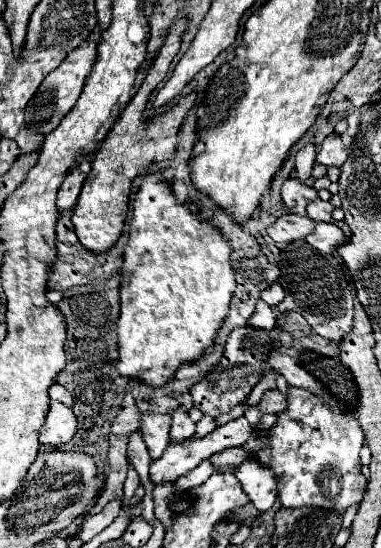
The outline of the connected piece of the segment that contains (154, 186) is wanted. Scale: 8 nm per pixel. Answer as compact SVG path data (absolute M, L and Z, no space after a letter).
M151 175L141 183L133 199L133 219L129 223L129 243L123 253L121 271L121 313L117 319L117 371L127 379L137 379L151 387L161 387L173 379L183 363L195 363L213 345L217 331L227 317L229 299L235 291L233 269L229 265L231 247L219 229L199 217L191 217L187 203L177 203L171 187L161 175Z

